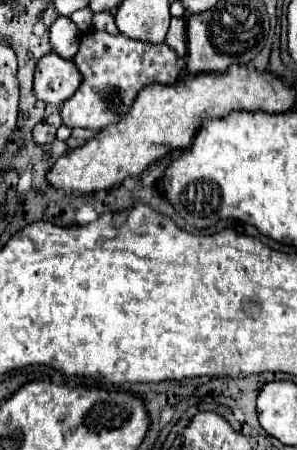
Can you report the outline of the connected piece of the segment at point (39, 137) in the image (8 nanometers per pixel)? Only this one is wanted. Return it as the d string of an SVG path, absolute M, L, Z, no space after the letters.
M42 121L42 123L38 123L34 127L32 137L34 137L34 143L36 145L48 145L48 143L52 143L56 139L56 129L50 127L46 121Z

